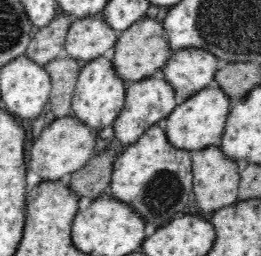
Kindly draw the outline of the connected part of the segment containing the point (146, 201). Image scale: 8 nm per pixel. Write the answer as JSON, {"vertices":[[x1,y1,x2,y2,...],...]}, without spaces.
{"vertices":[[163,123,150,125,133,144,128,145,123,152,116,156,113,163,110,187,108,192,120,200,129,201,147,220,147,226,153,226,153,230,161,228,175,213,185,212,185,206,189,204,189,196,193,187,192,158,190,151,184,148,176,148,168,140,168,135]]}

